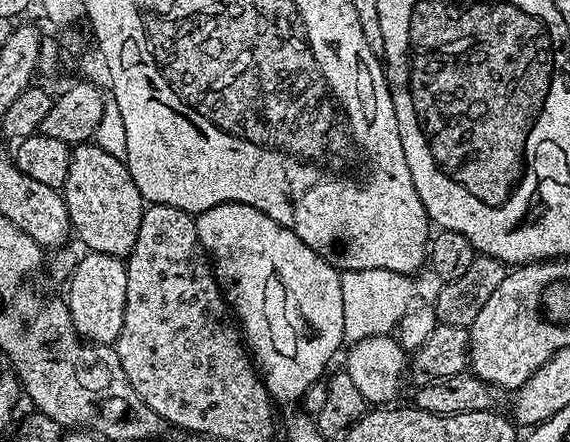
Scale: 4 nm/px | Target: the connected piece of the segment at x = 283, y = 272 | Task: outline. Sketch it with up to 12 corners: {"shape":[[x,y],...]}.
{"shape":[[246,203],[197,213],[267,392],[344,344],[339,269]]}

